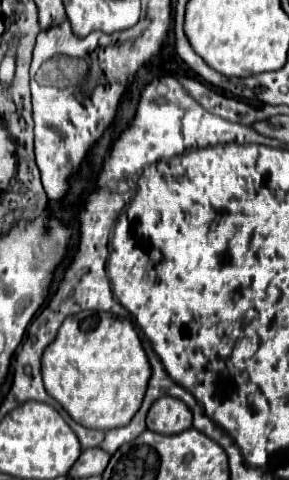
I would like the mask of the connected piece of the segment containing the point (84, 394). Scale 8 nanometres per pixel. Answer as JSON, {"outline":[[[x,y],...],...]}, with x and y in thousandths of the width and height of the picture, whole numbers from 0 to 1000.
{"outline":[[[280,648],[280,652],[266,652],[266,656],[232,660],[232,665],[218,669],[204,694],[197,694],[197,706],[156,727],[149,748],[142,748],[142,760],[149,760],[142,773],[149,773],[149,798],[156,798],[163,819],[170,819],[190,835],[204,835],[204,840],[218,844],[218,852],[253,869],[253,877],[266,877],[266,881],[280,881],[280,885],[294,885],[294,890],[308,890],[308,894],[356,894],[356,898],[370,898],[370,894],[405,894],[412,885],[439,885],[439,877],[453,877],[453,869],[467,869],[467,860],[481,856],[481,844],[495,840],[495,827],[502,827],[502,819],[509,819],[509,794],[522,790],[522,756],[516,756],[516,748],[509,748],[509,735],[502,735],[502,727],[495,727],[495,719],[488,719],[488,706],[481,706],[460,673],[453,673],[446,665],[377,660],[377,652],[336,652],[336,648]]]}

